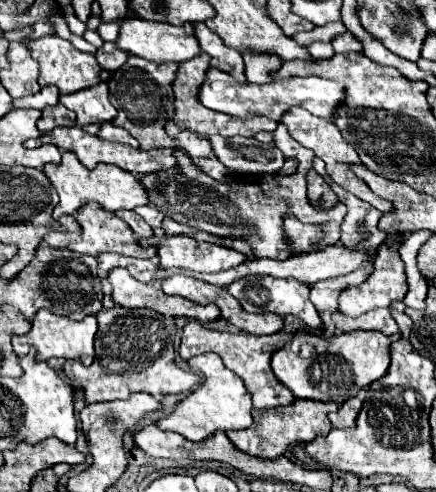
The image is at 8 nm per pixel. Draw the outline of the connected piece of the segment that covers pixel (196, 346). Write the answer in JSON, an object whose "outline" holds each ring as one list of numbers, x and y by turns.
{"outline":[[188,321,184,325,184,333,182,333,182,343,180,343,180,357,186,361,190,359,190,355,198,355,198,353,218,353,224,361,224,365,234,371,238,377,242,377,246,391,252,395,252,403,256,409,272,409,272,407,282,407,282,405,290,405,294,401,294,395,282,385,278,383,278,379,274,377,272,369,270,369,270,357,276,349,280,349,282,345,286,345,292,337,294,329,284,327,282,331,274,333,274,335,266,335,266,337,256,337,256,335,246,335,246,333,226,333,226,331,214,331,204,327,198,321]]}

